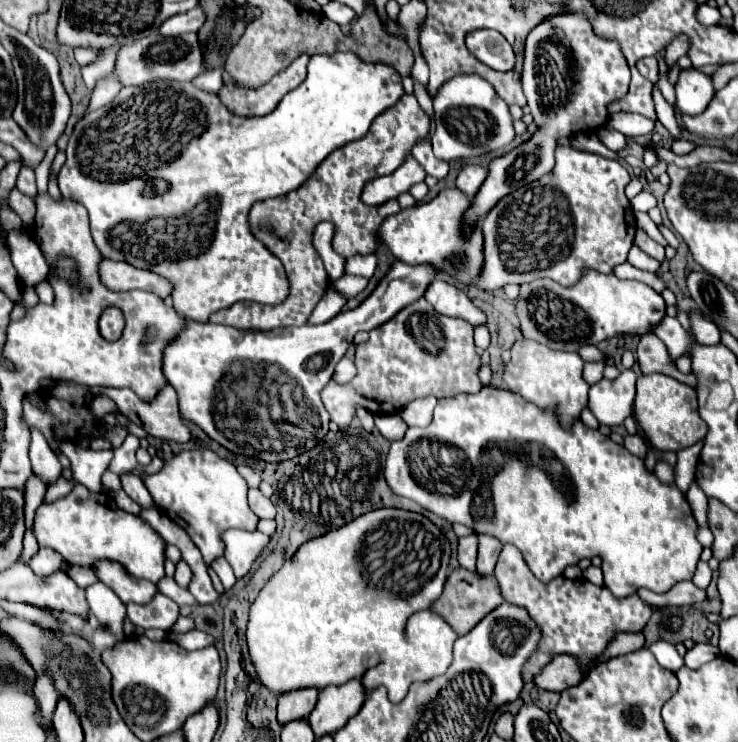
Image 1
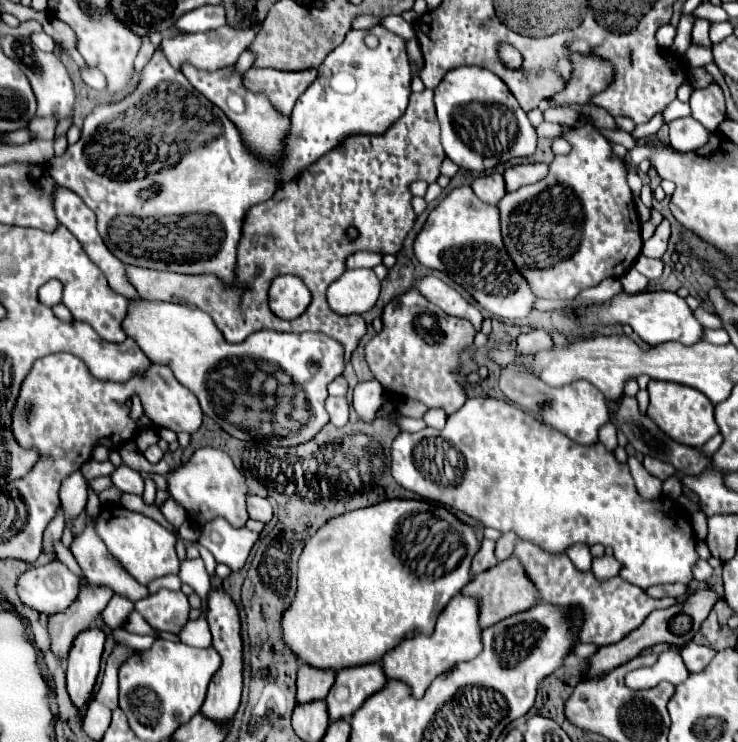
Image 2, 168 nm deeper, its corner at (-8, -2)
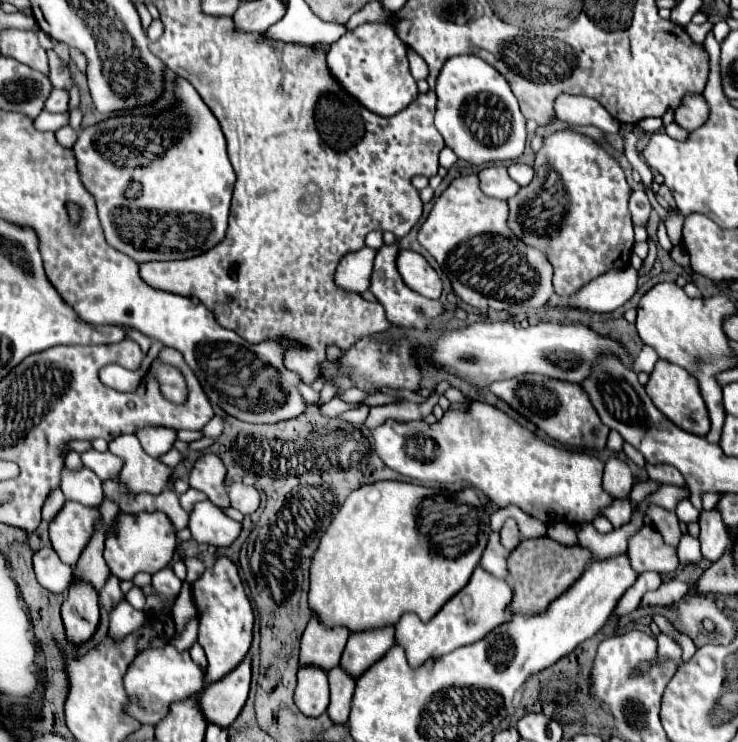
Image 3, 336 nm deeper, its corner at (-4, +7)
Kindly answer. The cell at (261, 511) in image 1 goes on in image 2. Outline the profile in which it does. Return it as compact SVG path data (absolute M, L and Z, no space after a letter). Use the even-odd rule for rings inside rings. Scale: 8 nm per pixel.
M248 496L248 514L252 516L252 520L260 520L268 524L272 520L272 506L266 498Z

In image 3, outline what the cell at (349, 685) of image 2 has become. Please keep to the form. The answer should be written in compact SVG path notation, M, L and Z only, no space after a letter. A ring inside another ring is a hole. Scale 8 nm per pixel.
M386 625L384 629L368 629L368 633L352 633L340 665L352 677L358 677L370 665L374 665L394 643L394 625Z

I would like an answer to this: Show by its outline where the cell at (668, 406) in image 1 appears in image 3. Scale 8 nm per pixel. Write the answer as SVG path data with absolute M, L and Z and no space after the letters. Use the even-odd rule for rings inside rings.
M658 359L658 363L654 365L654 371L650 373L650 381L646 383L646 393L654 401L654 405L680 429L684 429L688 433L696 433L700 437L704 437L710 431L710 417L708 417L706 403L700 395L696 379L686 369L670 363L670 361Z

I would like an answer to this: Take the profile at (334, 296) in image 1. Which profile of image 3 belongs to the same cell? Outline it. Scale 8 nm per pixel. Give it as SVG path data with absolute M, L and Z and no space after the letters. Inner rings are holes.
M362 247L360 251L344 257L336 269L336 285L350 289L354 293L366 291L368 283L370 283L374 255L376 255L374 249Z

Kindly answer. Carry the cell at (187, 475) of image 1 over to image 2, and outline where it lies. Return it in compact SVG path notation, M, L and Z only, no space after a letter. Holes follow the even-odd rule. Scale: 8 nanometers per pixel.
M200 448L196 450L186 464L180 464L168 474L168 492L170 496L184 506L188 520L198 528L212 518L226 518L232 526L242 528L248 522L246 512L246 494L248 484L244 474L234 466L232 458L224 450Z

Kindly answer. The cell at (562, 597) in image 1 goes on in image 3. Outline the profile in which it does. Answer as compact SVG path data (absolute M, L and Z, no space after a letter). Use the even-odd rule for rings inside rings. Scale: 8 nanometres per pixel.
M668 579L656 591L648 591L642 599L642 605L672 605L678 599L682 599L688 591L690 591L690 585L686 585L684 581Z

